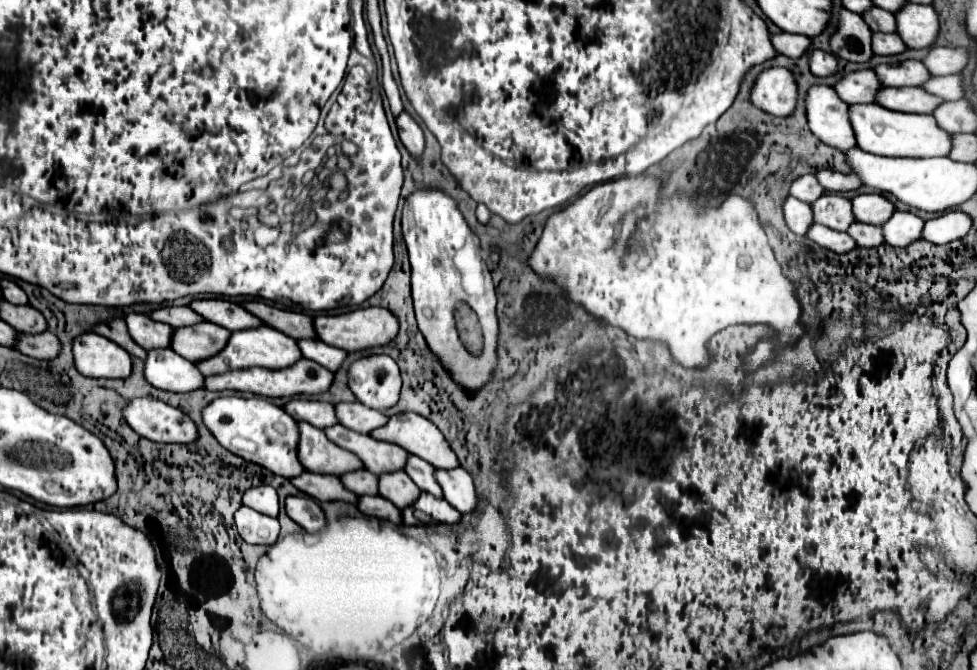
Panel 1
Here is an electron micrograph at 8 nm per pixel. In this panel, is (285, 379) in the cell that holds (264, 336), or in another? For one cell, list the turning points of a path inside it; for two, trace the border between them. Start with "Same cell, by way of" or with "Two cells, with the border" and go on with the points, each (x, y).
Two cells, with the border (205, 377), (255, 367), (267, 368), (268, 370), (283, 370), (301, 362), (303, 358)

